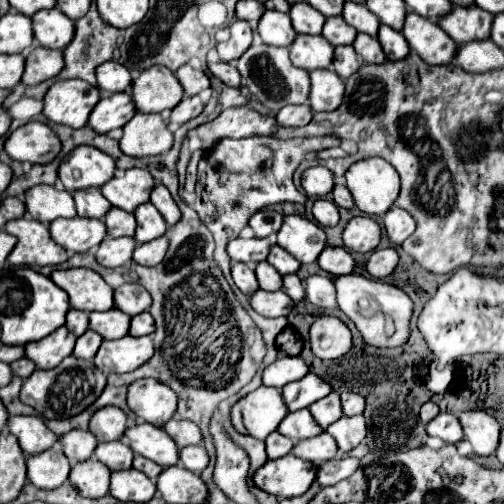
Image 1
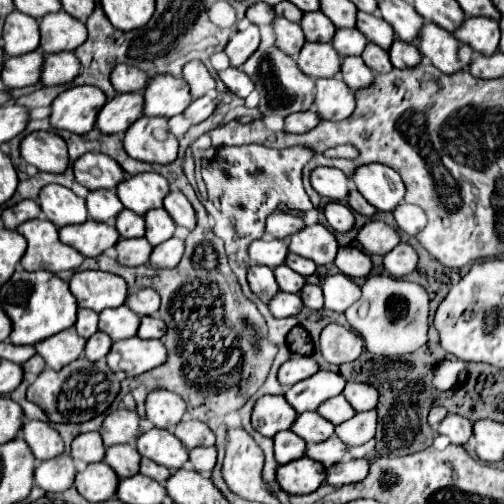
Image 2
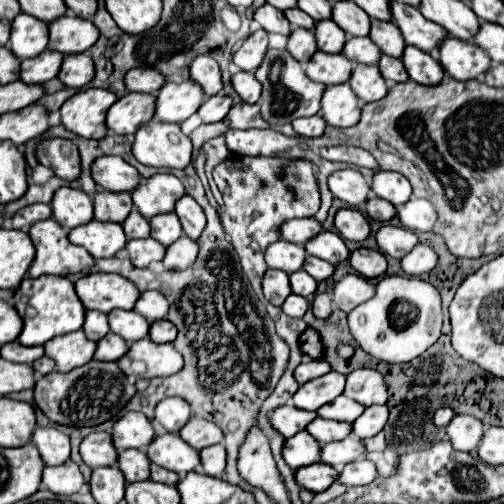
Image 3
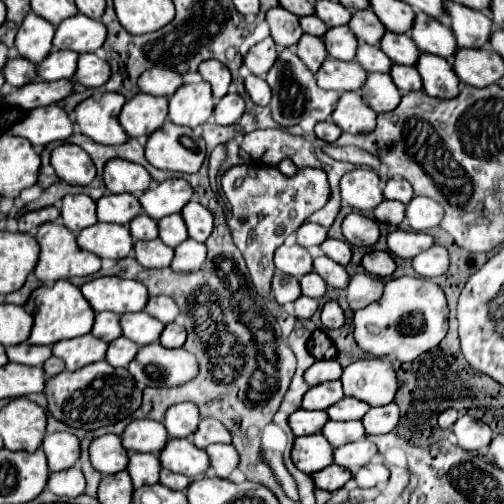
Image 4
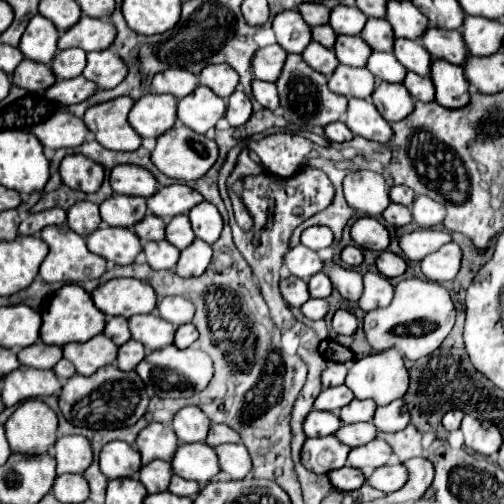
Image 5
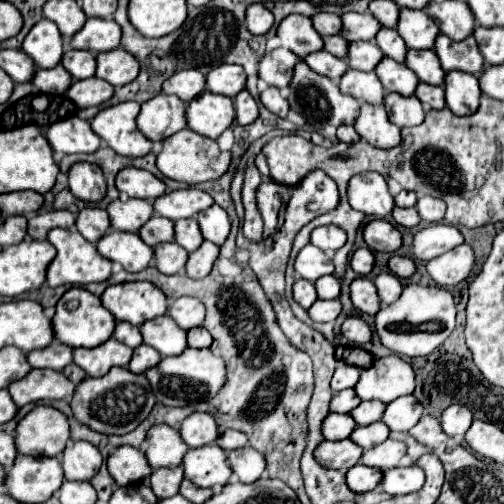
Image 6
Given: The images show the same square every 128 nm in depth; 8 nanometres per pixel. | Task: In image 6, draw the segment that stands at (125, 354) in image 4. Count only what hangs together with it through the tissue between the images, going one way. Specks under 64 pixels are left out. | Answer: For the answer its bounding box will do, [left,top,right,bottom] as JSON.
[128,344,160,374]

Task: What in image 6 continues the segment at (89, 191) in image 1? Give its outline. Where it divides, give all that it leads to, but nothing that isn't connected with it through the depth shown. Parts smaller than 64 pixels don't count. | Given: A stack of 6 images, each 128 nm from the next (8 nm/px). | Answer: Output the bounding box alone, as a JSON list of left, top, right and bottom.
[106,198,154,232]

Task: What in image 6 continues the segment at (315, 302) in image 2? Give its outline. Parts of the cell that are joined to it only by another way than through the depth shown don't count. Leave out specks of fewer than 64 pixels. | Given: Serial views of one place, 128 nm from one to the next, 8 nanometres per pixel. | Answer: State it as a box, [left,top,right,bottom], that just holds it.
[340,316,372,346]

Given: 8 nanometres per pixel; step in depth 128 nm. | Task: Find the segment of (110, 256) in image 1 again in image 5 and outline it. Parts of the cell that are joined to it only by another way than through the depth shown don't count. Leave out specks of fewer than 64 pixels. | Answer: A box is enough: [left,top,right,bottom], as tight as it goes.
[144,240,180,270]

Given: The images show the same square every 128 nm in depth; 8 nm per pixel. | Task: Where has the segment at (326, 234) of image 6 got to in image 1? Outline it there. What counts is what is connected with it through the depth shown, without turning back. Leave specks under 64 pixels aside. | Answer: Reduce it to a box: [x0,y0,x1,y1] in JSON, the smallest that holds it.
[248,210,282,238]

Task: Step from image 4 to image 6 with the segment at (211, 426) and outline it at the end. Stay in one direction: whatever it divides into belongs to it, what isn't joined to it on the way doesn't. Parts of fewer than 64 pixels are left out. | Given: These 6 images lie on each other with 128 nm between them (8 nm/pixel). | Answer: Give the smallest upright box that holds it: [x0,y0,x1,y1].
[216,430,248,450]

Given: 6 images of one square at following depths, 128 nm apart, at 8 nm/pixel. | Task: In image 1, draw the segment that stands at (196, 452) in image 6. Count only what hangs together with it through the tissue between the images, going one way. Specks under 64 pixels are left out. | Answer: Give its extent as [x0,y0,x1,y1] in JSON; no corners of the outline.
[124,422,178,468]

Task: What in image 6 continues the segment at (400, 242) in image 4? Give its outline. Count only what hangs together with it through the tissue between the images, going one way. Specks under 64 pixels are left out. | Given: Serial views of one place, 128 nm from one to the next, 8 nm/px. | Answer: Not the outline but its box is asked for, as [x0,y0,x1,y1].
[412,224,464,260]

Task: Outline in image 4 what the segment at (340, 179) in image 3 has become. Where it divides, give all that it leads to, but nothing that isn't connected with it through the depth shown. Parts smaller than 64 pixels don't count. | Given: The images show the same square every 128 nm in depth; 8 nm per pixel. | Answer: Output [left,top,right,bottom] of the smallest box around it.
[340,168,384,210]

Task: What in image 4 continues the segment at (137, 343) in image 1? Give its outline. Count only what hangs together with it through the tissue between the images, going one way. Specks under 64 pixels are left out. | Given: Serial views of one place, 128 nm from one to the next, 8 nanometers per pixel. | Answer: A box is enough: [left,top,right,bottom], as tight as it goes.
[128,342,198,388]

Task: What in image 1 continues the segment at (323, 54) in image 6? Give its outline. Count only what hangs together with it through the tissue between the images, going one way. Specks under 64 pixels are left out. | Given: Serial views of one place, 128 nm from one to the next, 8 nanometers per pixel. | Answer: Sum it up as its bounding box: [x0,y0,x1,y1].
[258,10,296,46]

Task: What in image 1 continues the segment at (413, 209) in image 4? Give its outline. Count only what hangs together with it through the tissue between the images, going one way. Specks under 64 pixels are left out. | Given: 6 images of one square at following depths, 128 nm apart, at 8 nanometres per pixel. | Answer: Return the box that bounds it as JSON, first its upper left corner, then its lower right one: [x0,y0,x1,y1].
[384,206,416,246]

